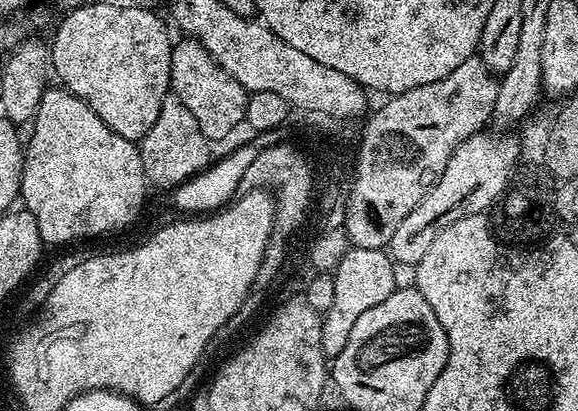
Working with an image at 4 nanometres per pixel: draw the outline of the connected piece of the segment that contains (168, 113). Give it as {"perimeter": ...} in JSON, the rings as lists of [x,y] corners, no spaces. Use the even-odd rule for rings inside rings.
{"perimeter":[[[169,92],[160,107],[160,115],[156,123],[144,135],[140,142],[142,166],[146,172],[147,182],[163,185],[167,191],[173,190],[182,182],[201,173],[212,161],[212,145],[200,131],[196,119],[192,119],[192,111],[180,103],[174,92]]]}

